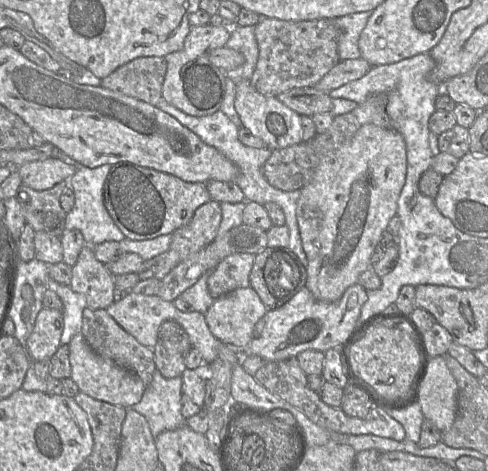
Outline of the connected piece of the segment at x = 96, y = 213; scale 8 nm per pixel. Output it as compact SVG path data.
M64 156L64 161L76 167L75 174L69 179L70 187L75 196L75 204L67 213L65 229L80 231L86 244L92 247L105 241L121 242L124 240L124 234L115 225L107 212L103 201L104 183L111 169L111 165L105 164L96 168L88 168L78 165L68 156Z

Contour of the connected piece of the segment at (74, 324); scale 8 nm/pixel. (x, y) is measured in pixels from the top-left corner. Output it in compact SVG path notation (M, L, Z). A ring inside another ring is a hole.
M48 275L47 288L55 292L63 303L63 331L60 342L68 345L73 336L81 331L82 313L87 307L86 298L83 294L77 293L66 286L51 279Z

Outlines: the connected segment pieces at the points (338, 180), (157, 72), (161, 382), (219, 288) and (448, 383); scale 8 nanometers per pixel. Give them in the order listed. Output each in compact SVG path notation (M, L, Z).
M374 124L361 126L354 134L351 141L337 150L332 156L327 157L315 170L310 181L302 187L297 201L296 218L299 227L302 247L306 253L308 264L306 267L306 284L311 294L317 300L336 302L343 296L346 289L357 283L359 276L371 267L371 258L378 245L382 233L387 230L388 223L397 214L398 199L405 184L407 172L406 145L403 136L393 128L383 128Z
M164 56L139 57L102 79L101 86L157 107L166 70Z
M155 369L141 400L124 408L131 408L144 416L155 439L163 431L185 425L181 414L181 395L182 378L165 378Z
M233 253L220 261L208 272L207 287L210 295L217 299L237 288L250 286L249 275L255 254Z
M443 356L430 361L418 402L426 420L441 432L450 429L457 413L457 383Z

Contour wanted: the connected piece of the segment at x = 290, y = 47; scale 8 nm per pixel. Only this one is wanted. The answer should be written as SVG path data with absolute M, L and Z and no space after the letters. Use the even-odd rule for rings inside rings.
M264 17L254 26L258 59L250 79L261 94L277 97L295 87L315 86L339 61L340 30L334 19L280 20Z

